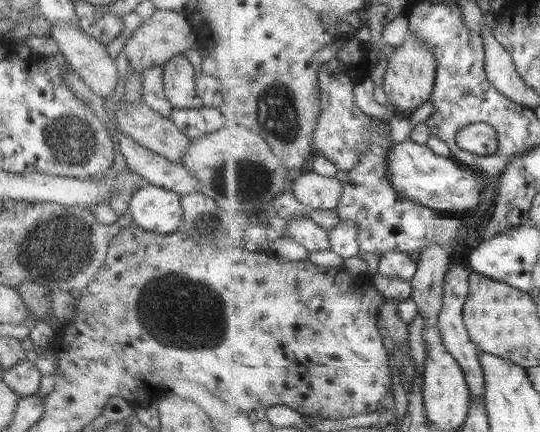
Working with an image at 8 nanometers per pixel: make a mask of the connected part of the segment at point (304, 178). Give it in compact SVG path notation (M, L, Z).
M316 172L302 173L293 182L293 195L311 210L334 210L340 205L344 192L343 183L336 178L327 178Z

